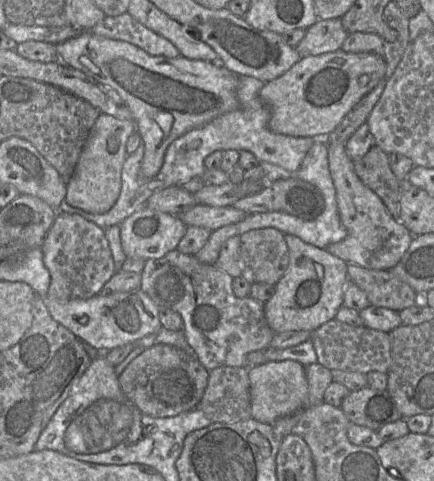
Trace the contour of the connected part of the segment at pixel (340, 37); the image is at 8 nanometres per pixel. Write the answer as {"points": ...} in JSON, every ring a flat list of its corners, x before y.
{"points":[[341,18,318,20,315,24,306,29,304,38,299,42,295,49,301,58,335,52,341,49,347,36,348,33,342,25]]}

